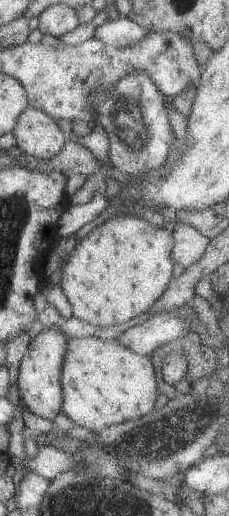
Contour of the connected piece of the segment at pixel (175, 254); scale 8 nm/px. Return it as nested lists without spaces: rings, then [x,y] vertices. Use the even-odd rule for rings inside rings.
[[[176,222],[171,233],[174,240],[170,252],[173,263],[176,262],[186,269],[201,258],[208,243],[208,238],[203,233],[181,222]]]

